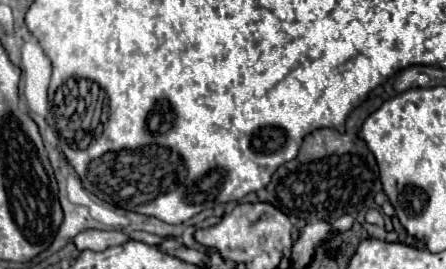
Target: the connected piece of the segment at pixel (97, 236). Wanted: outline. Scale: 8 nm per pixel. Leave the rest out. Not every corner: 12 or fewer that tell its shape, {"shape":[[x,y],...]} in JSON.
{"shape":[[85,230],[71,242],[77,250],[103,250],[123,244],[121,230]]}

